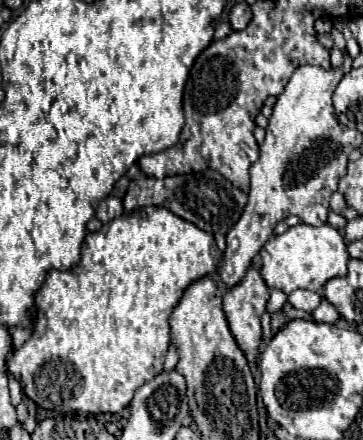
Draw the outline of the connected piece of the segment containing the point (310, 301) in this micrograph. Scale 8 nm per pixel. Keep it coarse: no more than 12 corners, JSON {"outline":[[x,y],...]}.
{"outline":[[296,290],[288,296],[288,304],[312,312],[320,304],[320,294]]}

